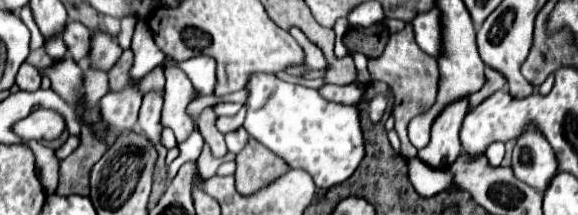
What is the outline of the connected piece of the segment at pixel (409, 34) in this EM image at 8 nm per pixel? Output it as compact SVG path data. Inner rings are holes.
M400 31L396 33L386 49L384 55L378 59L366 59L364 55L352 55L354 63L356 63L356 71L358 71L358 83L370 83L370 75L372 79L384 81L392 91L394 91L394 109L392 109L392 116L385 122L385 129L387 132L396 129L400 141L402 141L402 155L406 159L416 157L416 149L412 143L408 143L408 133L406 127L410 123L412 117L420 115L422 111L430 109L434 105L436 93L438 93L438 63L434 57L426 55L414 41L414 31ZM368 63L368 69L366 69ZM370 71L370 73L368 73ZM394 117L394 118L393 118Z

